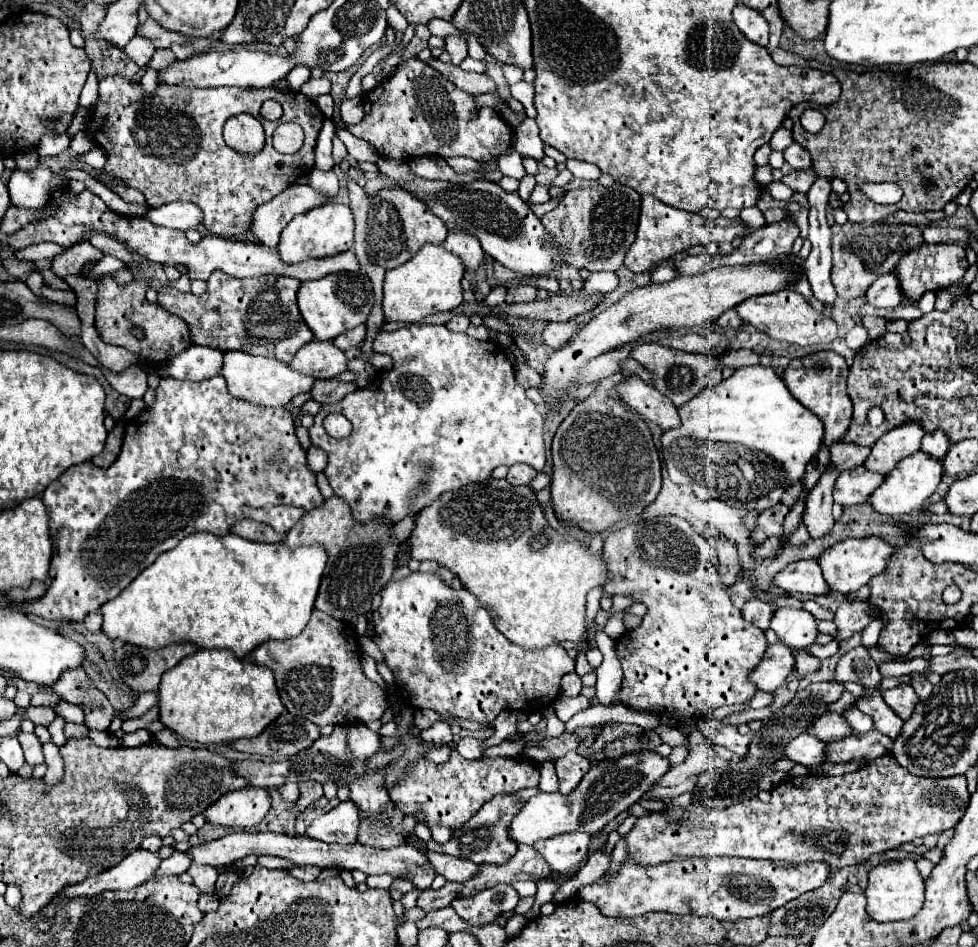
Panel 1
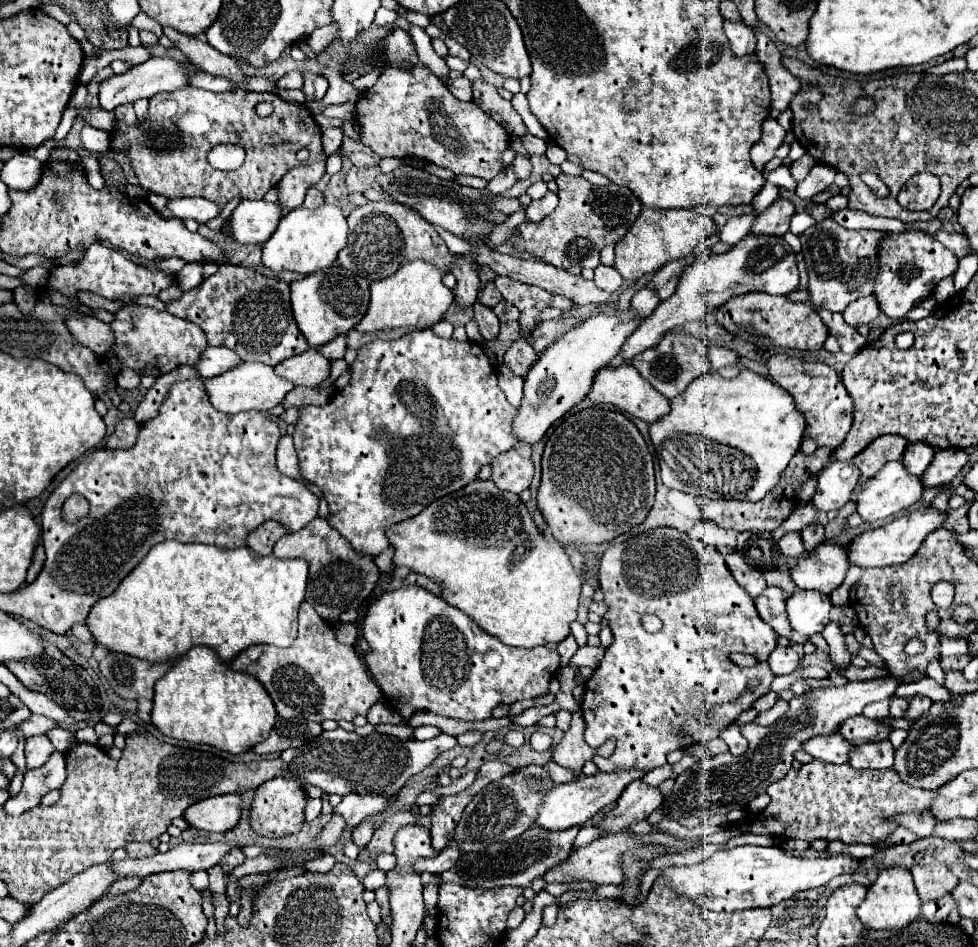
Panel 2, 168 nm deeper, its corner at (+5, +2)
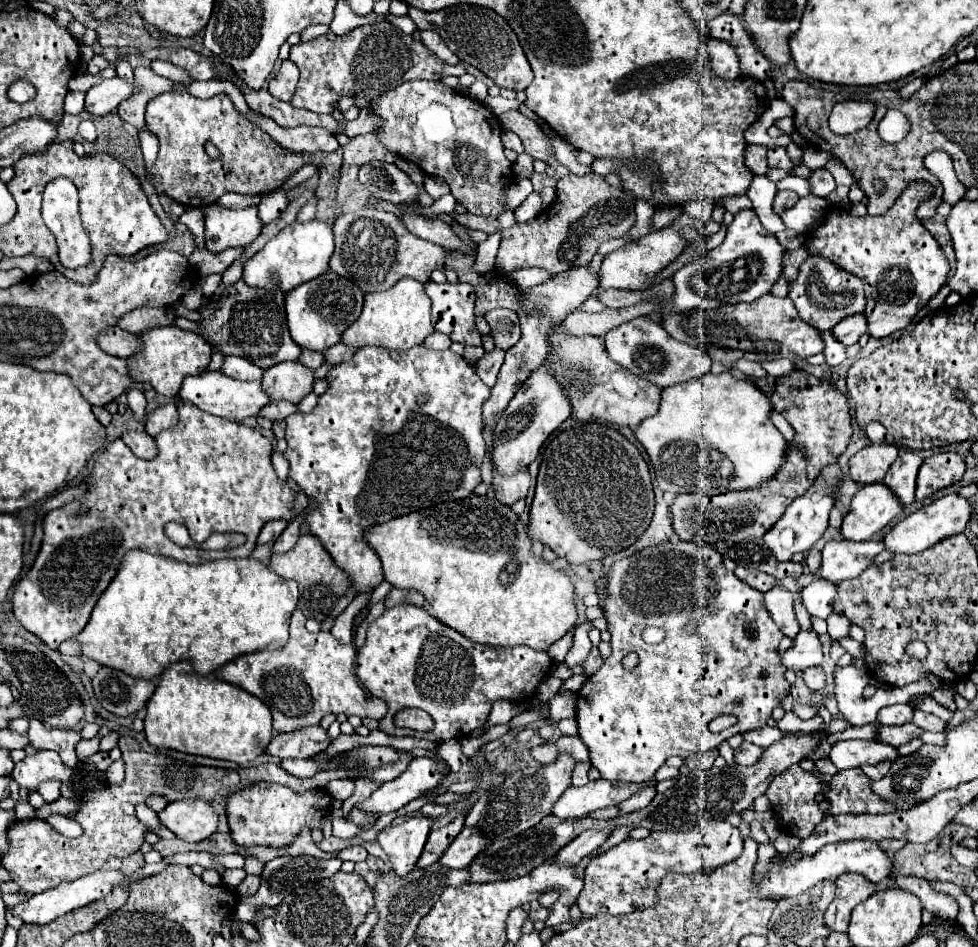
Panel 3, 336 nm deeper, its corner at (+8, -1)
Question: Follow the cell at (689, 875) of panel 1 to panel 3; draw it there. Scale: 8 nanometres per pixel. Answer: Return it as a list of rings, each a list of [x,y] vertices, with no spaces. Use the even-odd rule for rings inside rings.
[[[856,840],[856,842],[842,842],[842,844],[826,844],[826,848],[818,850],[814,856],[802,856],[794,866],[782,866],[776,856],[770,860],[768,874],[754,874],[754,880],[758,880],[758,888],[762,896],[772,898],[778,894],[780,898],[798,896],[800,892],[806,892],[814,884],[822,880],[836,880],[844,872],[856,872],[866,876],[870,882],[880,884],[892,874],[892,860],[890,856],[880,848],[880,842],[872,840]]]

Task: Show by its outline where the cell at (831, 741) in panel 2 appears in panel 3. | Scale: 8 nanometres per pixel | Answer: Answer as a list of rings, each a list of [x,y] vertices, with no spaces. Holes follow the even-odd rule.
[[[840,740],[830,750],[830,762],[838,770],[856,768],[864,764],[878,764],[884,760],[894,762],[896,758],[898,750],[894,746],[874,740]]]

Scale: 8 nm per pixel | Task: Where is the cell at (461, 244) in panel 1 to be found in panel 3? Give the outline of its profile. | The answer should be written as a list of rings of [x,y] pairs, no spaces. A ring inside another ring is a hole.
[[[428,282],[424,290],[432,300],[432,324],[438,332],[462,346],[482,344],[474,316],[474,288],[470,288],[470,284]]]

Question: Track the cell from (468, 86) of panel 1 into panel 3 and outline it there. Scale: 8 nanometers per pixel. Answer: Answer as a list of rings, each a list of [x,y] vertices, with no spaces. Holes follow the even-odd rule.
[[[510,110],[500,116],[500,122],[502,122],[504,130],[512,130],[520,136],[526,152],[532,158],[538,158],[544,162],[548,162],[552,158],[552,140],[534,120],[526,118],[518,110]]]

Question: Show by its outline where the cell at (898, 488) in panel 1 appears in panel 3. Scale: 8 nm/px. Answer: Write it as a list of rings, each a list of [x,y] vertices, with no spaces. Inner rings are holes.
[[[886,484],[862,486],[852,498],[852,506],[844,516],[840,534],[844,540],[866,542],[874,534],[882,532],[900,512],[902,504]]]

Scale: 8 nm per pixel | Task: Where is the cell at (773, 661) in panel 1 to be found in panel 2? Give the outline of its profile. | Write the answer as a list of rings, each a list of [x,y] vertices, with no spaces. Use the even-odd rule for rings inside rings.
[[[775,647],[767,659],[769,663],[769,669],[773,675],[787,675],[791,671],[797,669],[797,653],[789,647],[789,649],[783,649],[783,647]]]

